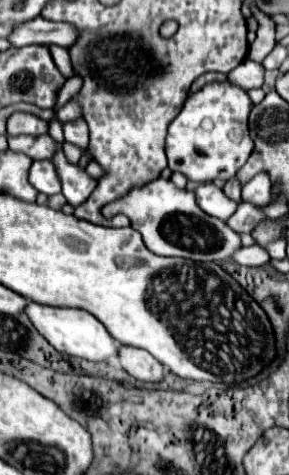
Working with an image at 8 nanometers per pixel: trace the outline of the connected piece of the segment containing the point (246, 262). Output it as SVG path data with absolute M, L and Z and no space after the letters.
M252 245L252 247L242 247L238 249L238 253L234 253L234 257L230 257L232 261L236 261L238 265L244 267L260 267L266 265L270 261L268 253L264 249L260 249L260 245Z

